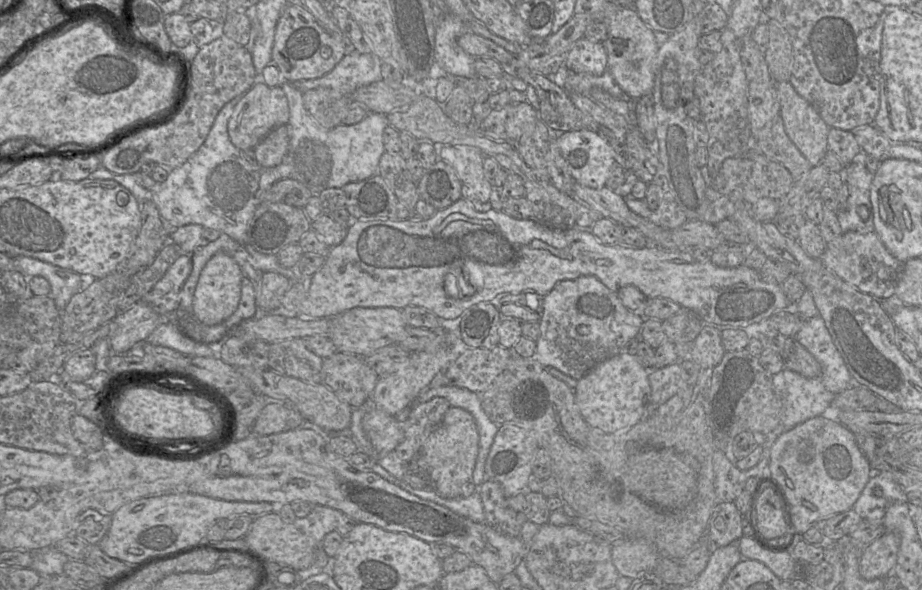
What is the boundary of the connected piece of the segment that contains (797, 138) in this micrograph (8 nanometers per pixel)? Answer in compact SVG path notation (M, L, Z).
M789 82L776 84L779 116L788 137L812 166L821 164L828 151L830 127Z

